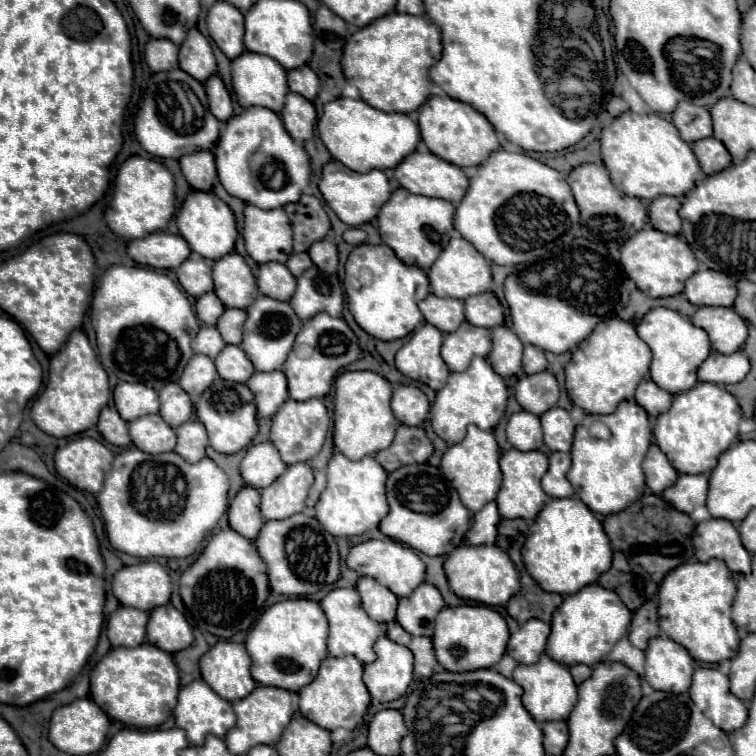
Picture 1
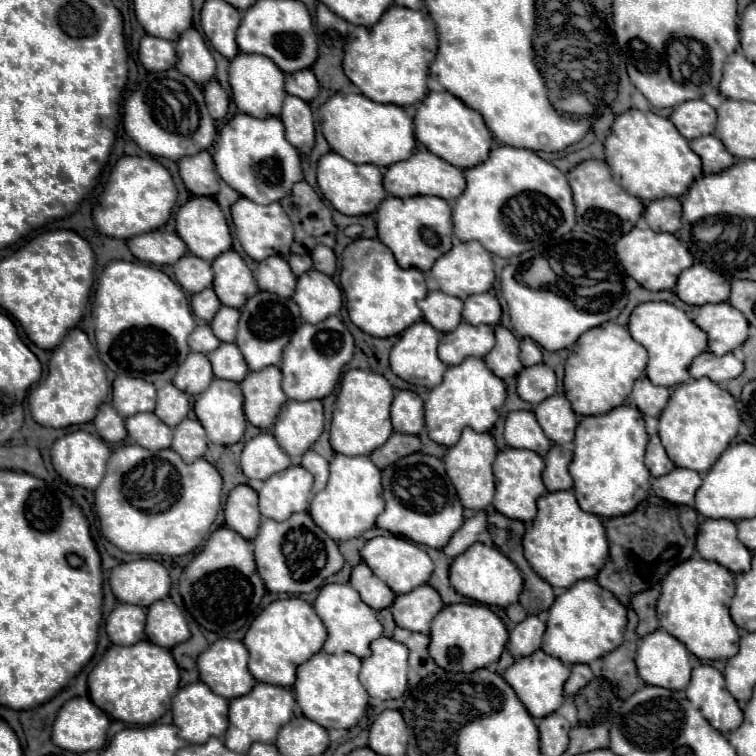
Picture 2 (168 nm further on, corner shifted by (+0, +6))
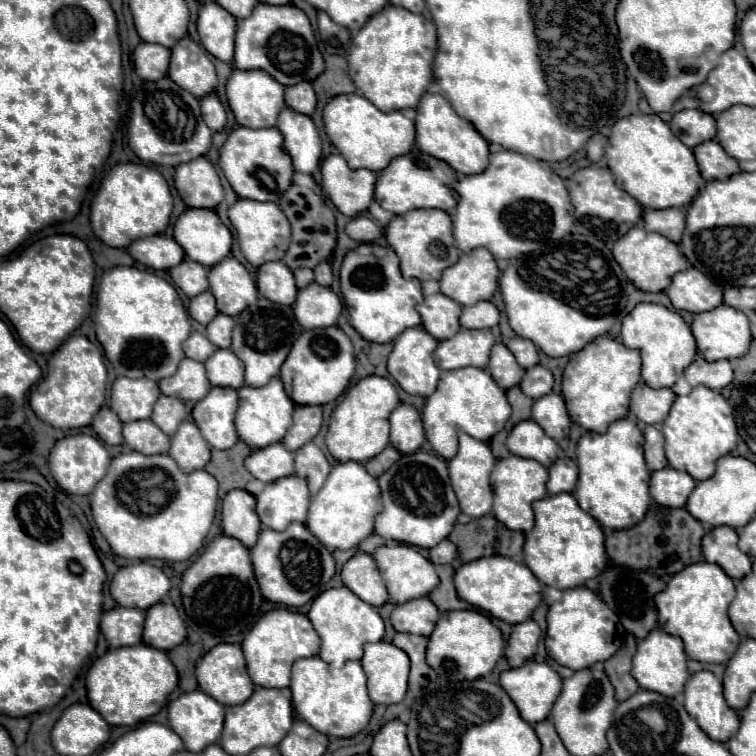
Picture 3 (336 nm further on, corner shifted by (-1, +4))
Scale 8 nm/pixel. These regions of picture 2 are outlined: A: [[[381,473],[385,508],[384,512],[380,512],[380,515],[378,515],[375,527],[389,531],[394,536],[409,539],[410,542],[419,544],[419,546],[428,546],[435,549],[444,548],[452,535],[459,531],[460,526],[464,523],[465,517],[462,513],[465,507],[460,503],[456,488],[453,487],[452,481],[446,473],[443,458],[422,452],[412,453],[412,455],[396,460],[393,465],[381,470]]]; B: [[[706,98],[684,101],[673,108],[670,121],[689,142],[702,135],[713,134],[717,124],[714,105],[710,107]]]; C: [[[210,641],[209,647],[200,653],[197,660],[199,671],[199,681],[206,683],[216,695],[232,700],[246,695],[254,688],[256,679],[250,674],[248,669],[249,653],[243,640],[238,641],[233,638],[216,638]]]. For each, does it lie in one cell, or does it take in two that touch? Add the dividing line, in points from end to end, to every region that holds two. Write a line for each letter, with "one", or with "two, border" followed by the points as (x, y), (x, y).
A: one
B: one
C: one

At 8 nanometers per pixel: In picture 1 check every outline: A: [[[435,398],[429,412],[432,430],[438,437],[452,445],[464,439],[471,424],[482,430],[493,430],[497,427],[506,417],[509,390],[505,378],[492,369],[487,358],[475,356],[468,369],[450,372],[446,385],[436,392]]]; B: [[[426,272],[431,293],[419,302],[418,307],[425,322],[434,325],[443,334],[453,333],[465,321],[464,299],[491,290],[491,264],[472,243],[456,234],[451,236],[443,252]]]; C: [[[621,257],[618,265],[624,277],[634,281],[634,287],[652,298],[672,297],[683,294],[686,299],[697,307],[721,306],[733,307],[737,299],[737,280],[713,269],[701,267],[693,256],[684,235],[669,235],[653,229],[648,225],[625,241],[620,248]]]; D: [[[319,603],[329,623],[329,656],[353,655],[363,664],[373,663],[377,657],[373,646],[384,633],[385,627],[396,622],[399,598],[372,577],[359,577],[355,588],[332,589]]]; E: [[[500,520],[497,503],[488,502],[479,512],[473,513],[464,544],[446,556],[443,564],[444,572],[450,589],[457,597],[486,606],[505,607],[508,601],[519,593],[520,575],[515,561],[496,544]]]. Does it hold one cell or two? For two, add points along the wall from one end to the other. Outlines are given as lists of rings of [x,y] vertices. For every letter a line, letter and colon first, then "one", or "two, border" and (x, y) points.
A: one
B: two, border (431, 293), (437, 296), (451, 296), (462, 301)
C: two, border (700, 266), (685, 281), (683, 293)
D: two, border (355, 588), (363, 610), (384, 627)
E: two, border (464, 543), (480, 544), (495, 544)

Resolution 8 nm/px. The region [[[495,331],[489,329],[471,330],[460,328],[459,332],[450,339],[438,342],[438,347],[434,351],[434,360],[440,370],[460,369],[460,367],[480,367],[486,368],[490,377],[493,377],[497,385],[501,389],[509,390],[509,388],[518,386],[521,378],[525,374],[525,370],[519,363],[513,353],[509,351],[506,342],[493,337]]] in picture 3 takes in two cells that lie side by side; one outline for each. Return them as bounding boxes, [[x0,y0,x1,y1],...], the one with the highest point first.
[[434,328,498,370],[486,340,526,390]]

